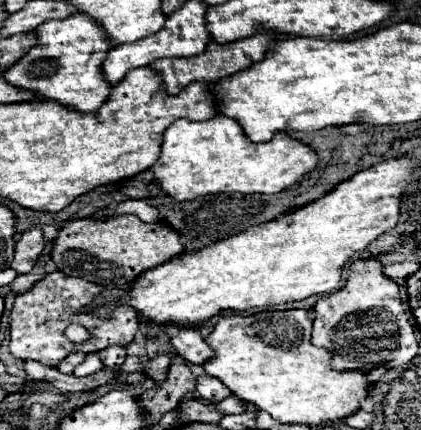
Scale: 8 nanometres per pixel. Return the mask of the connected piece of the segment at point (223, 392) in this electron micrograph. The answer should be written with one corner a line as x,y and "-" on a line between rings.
202,374
196,378
196,392
200,394
202,400
208,400
208,402
220,402
232,396
232,392
228,392
228,388
224,388
224,384
210,374

